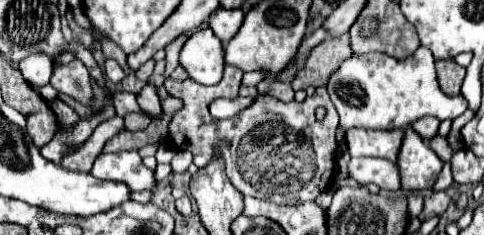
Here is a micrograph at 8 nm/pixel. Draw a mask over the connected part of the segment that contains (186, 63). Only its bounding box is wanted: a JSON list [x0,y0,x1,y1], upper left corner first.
[181,29,223,85]

